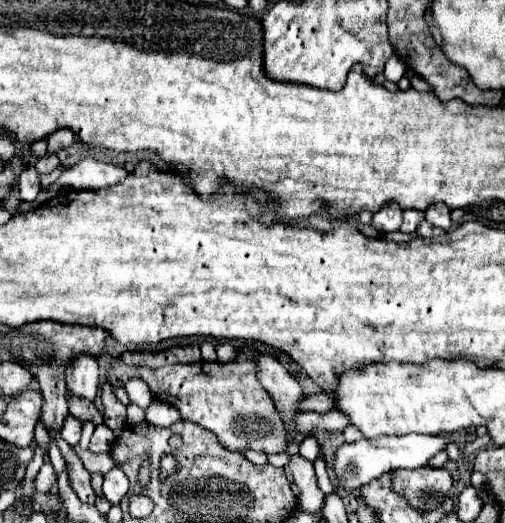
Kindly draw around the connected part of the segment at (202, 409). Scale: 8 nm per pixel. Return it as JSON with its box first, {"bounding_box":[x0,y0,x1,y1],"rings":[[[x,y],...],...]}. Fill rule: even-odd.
{"bounding_box":[137,348,287,452],"rings":[[[247,348],[247,352],[243,352],[235,364],[201,360],[195,364],[163,366],[155,372],[149,372],[149,368],[137,368],[137,376],[149,384],[155,398],[179,408],[183,420],[191,420],[203,428],[219,432],[217,438],[225,448],[229,450],[255,448],[257,452],[285,452],[287,448],[285,428],[279,418],[279,412],[275,410],[275,404],[255,378],[251,362],[253,354],[255,352]],[[253,418],[267,420],[267,436],[247,428],[247,422],[251,422]]]}

